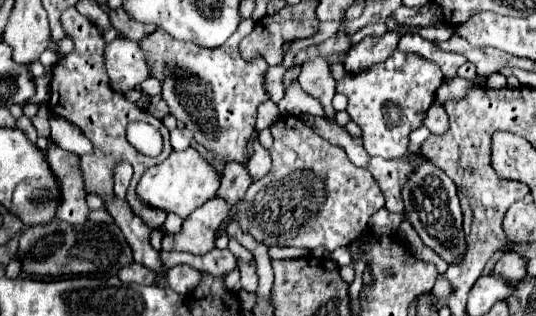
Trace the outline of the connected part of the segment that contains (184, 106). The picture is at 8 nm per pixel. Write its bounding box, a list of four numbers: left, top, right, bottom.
[140,18,270,164]

